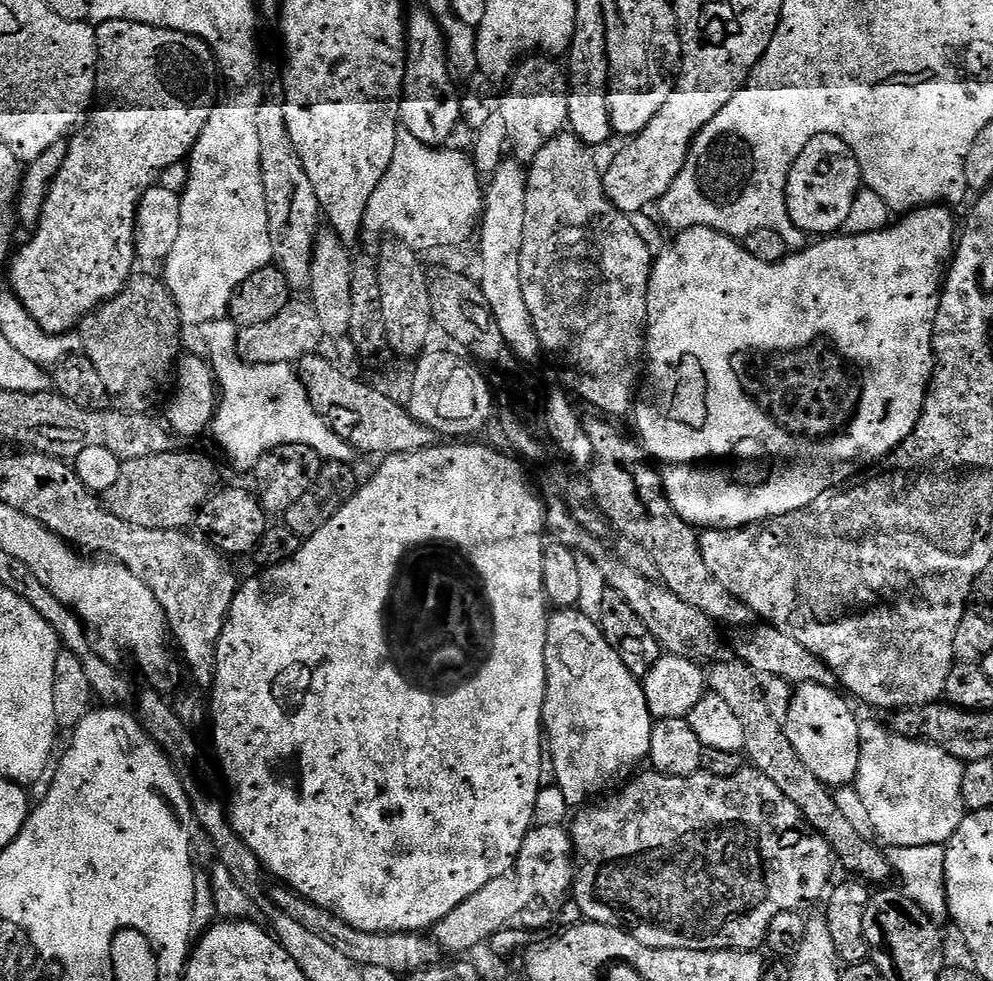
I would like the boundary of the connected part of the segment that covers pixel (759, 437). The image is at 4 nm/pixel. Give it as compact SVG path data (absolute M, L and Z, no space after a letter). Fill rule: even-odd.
M929 206L927 208L918 208L915 212L909 212L896 225L885 226L878 232L864 233L861 236L847 236L845 234L836 234L831 238L821 239L811 248L805 247L803 250L793 251L788 254L785 260L780 260L777 264L767 264L764 260L759 260L756 256L751 256L744 248L739 248L737 241L731 236L724 236L720 232L716 232L707 226L698 226L697 228L686 228L675 233L676 241L665 250L664 253L655 257L652 265L652 277L648 283L648 322L646 325L646 379L643 381L642 387L638 392L638 399L634 404L634 417L636 416L636 428L640 431L638 435L639 443L642 445L643 451L657 465L658 471L662 477L664 485L664 494L668 497L668 501L672 503L672 509L675 510L686 523L695 526L700 530L735 530L738 528L746 528L750 524L759 524L766 520L772 520L775 516L785 516L794 510L802 510L814 498L818 498L818 494L826 494L826 490L838 488L841 484L853 479L857 474L863 473L865 470L871 469L880 463L885 456L888 456L896 449L897 446L912 432L912 427L916 424L916 418L920 414L920 410L924 405L924 394L928 390L928 381L931 371L934 367L932 359L932 334L936 322L936 311L940 305L940 294L942 285L946 275L946 265L951 261L954 255L954 232L952 236L952 216L947 212L944 206ZM828 330L828 336L832 336L836 340L836 344L842 348L842 352L846 356L850 356L852 360L856 360L866 372L864 372L864 398L862 398L862 408L860 408L860 416L854 424L854 428L850 432L836 432L836 424L840 424L840 420L844 420L844 416L848 416L848 408L852 408L852 387L848 380L848 376L844 376L844 372L840 372L840 368L836 368L836 364L832 364L832 360L828 360L828 352L800 352L800 356L792 356L792 372L788 372L788 360L776 360L776 364L756 364L756 360L736 360L736 364L732 364L732 368L728 368L728 358L732 352L744 350L744 348L792 348L798 344L808 342L812 336L822 334ZM748 372L752 372L752 380L744 380L744 376L748 376Z

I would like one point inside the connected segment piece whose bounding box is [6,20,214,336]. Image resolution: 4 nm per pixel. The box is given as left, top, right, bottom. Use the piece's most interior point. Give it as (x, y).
(80, 255)

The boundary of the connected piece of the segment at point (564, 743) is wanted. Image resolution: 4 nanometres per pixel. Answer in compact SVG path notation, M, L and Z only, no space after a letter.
M557 609L551 613L549 617L554 621L552 630L547 630L547 638L550 644L544 646L544 665L546 666L546 694L543 700L543 729L545 737L550 740L550 762L552 764L552 772L554 774L554 784L561 790L565 801L570 808L578 808L589 803L590 798L600 795L602 792L607 793L616 782L623 781L622 776L627 777L632 768L636 767L641 761L644 762L648 757L650 748L651 732L654 725L653 719L647 710L645 702L645 694L643 685L639 679L626 668L625 664L620 660L614 649L609 646L605 640L599 625L591 618L581 613L579 609Z

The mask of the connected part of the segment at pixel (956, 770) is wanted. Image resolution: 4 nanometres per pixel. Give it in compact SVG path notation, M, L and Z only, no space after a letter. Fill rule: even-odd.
M867 723L860 729L860 757L864 759L864 762L862 762L862 776L856 776L854 781L854 792L862 792L862 799L858 801L858 804L860 808L864 807L864 816L868 819L869 826L872 827L873 834L871 835L881 845L888 848L947 845L948 839L954 834L954 830L958 830L958 826L964 821L966 815L962 802L964 764L958 758L946 754L946 750L933 744L925 744L923 740L907 740L895 734L886 740L887 732L889 732L887 727ZM890 762L894 762L896 766L890 768L888 766ZM888 770L896 770L892 788L898 782L902 782L904 786L904 780L910 782L906 784L910 788L914 786L914 782L918 782L918 786L920 782L928 782L924 784L928 788L922 788L924 792L918 792L920 800L918 802L910 800L910 804L916 804L916 808L904 808L904 804L908 802L900 802L902 808L898 808L898 804L892 804L890 800L878 804L878 784L882 788L882 794L880 794L882 800L894 798L894 790L888 790L890 786L884 784L884 780L888 780L890 776ZM898 776L902 776L902 780ZM904 810L920 812L920 814L902 814Z

